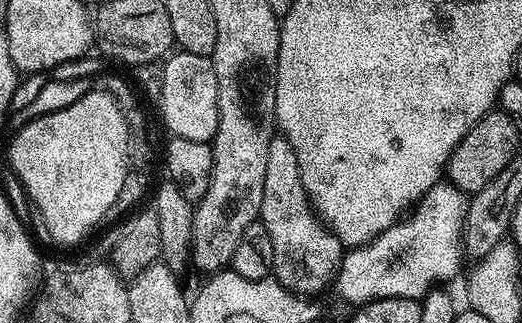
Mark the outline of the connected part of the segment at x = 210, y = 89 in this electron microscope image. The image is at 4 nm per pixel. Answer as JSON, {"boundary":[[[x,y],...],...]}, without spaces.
{"boundary":[[[175,51],[162,62],[163,82],[157,94],[163,108],[163,121],[171,128],[171,137],[193,139],[194,141],[214,141],[219,108],[217,107],[217,75],[210,57]]]}

